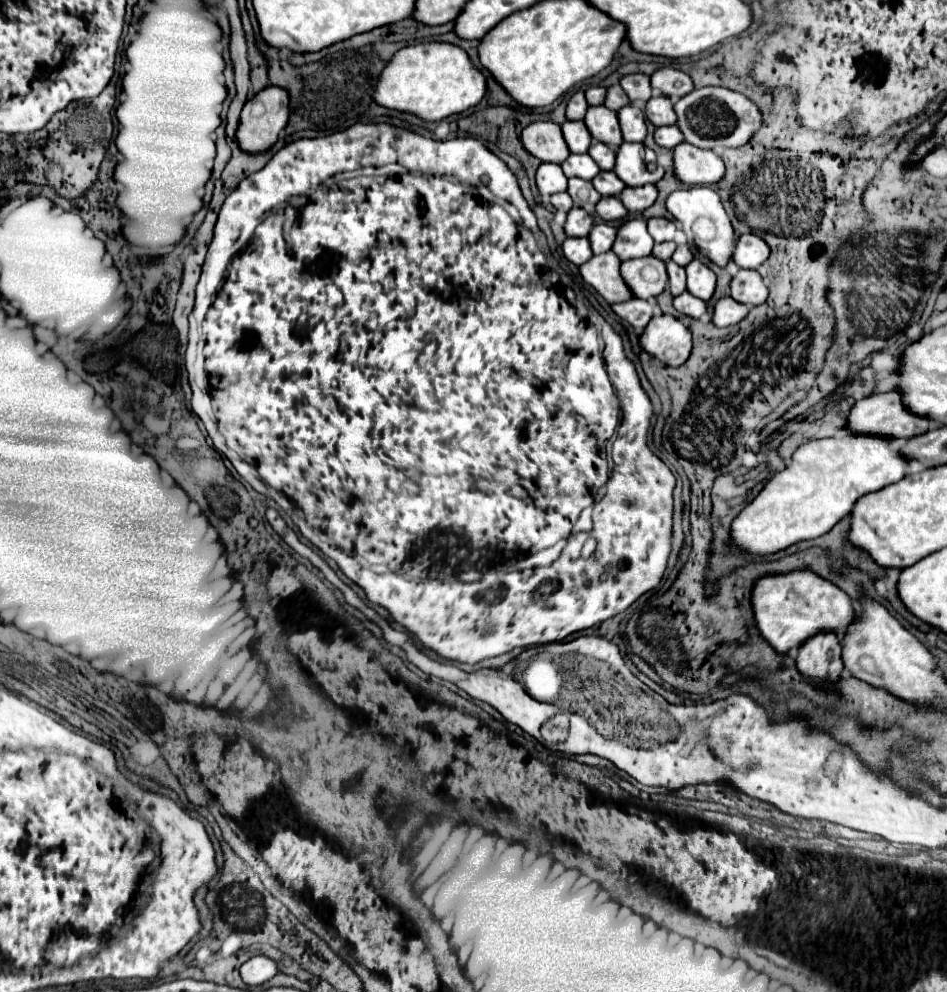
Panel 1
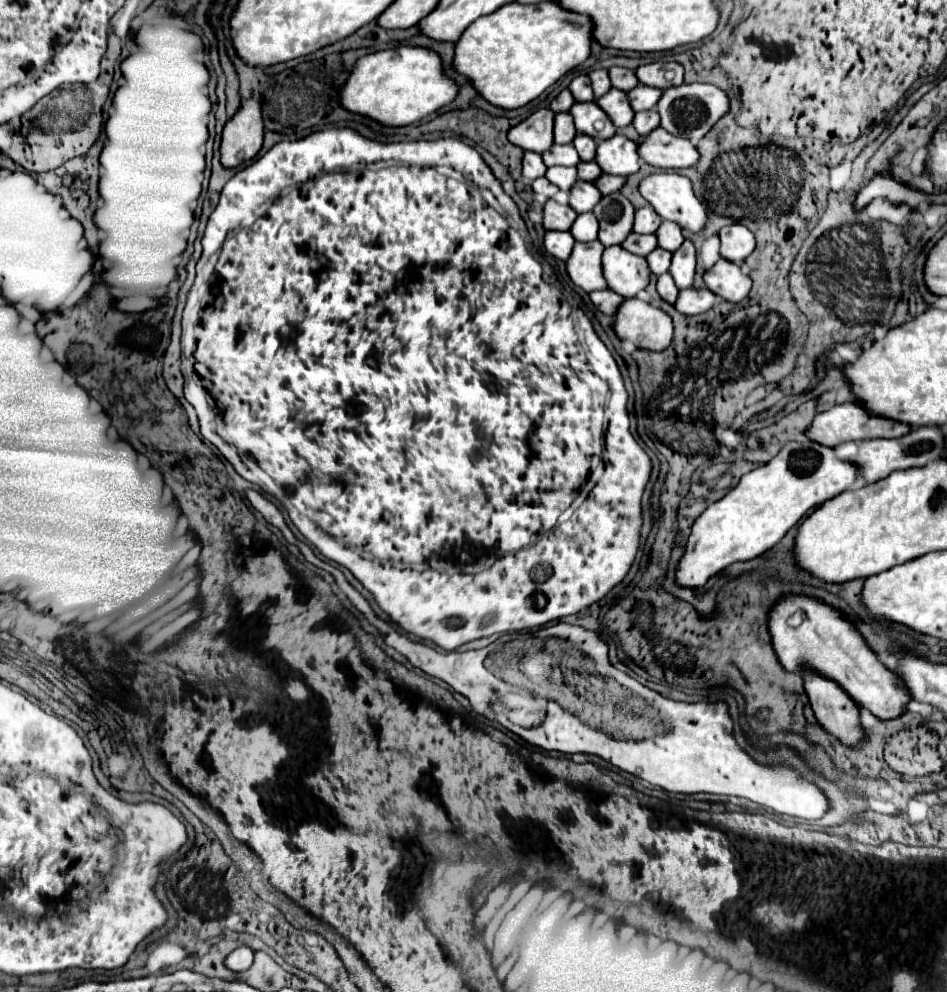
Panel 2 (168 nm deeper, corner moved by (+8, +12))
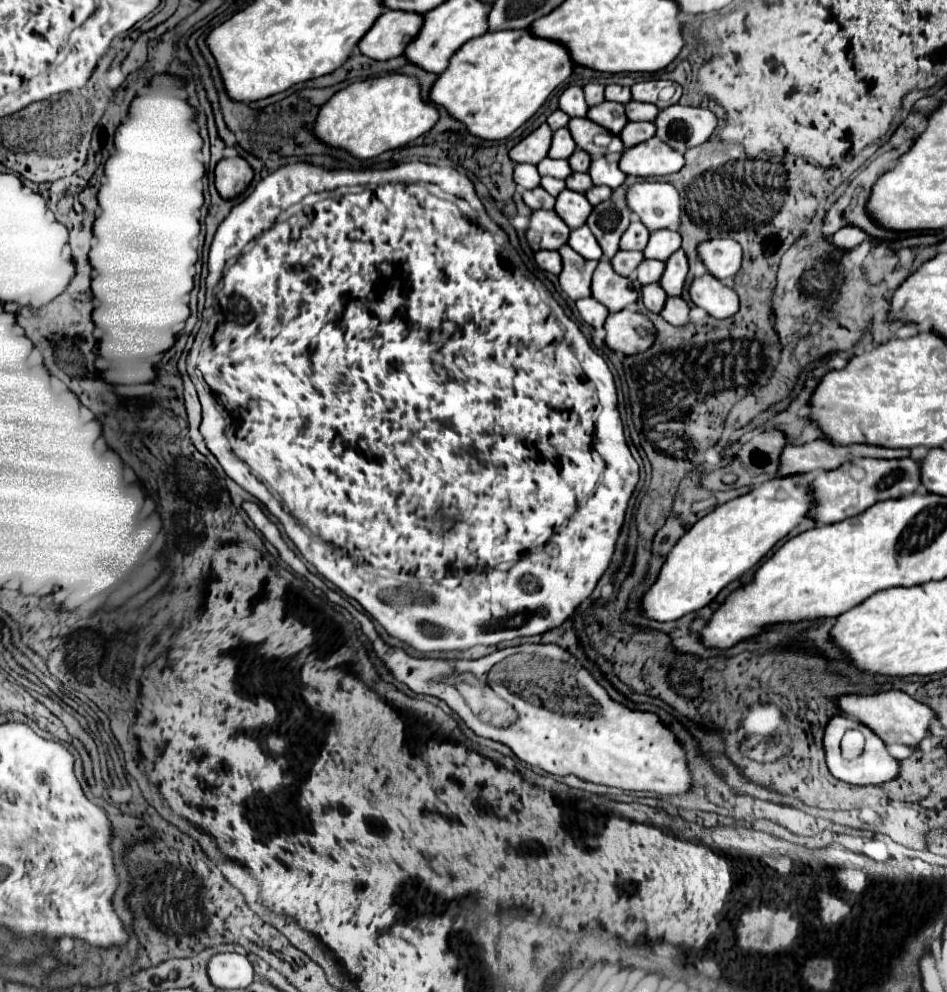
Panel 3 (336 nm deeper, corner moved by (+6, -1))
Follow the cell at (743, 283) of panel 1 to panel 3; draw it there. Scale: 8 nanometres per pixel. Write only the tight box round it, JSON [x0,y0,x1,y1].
[688,274,738,318]

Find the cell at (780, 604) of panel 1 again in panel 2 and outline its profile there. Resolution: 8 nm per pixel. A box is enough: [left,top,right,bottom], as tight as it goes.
[768,595,910,719]

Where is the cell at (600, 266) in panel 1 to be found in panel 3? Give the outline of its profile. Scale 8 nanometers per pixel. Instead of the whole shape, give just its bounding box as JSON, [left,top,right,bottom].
[558,244,596,300]

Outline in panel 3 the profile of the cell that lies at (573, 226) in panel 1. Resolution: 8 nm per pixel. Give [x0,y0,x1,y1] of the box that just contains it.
[526,210,570,250]

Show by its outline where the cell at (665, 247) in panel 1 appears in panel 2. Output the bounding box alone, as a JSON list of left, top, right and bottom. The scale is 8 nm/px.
[622,233,658,257]

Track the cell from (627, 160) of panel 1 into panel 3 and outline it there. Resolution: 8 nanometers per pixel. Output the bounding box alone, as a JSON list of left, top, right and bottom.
[588,158,626,188]

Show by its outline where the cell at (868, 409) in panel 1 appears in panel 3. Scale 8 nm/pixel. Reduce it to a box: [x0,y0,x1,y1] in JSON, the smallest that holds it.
[778,438,910,476]

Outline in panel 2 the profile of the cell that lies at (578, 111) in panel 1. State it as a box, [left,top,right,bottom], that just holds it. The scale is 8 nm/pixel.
[550,89,574,113]

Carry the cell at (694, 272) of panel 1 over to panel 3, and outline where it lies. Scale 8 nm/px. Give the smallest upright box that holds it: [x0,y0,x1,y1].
[658,250,688,296]

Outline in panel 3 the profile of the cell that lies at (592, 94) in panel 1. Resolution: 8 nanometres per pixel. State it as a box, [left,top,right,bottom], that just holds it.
[558,86,588,118]

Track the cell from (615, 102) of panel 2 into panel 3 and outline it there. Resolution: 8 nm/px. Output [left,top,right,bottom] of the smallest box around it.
[586,102,628,134]

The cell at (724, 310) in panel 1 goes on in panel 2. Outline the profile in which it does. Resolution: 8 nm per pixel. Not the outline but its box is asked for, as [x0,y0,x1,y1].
[676,289,718,315]

